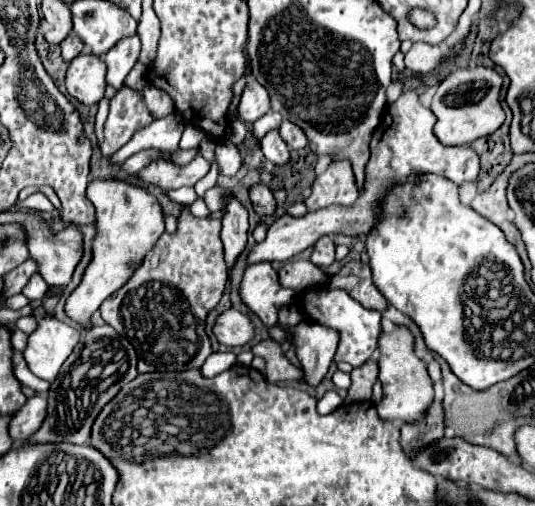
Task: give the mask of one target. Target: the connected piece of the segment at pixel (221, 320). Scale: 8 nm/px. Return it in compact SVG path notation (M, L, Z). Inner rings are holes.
M227 309L215 319L213 333L220 344L227 347L239 347L253 337L253 325L247 315L235 309Z

